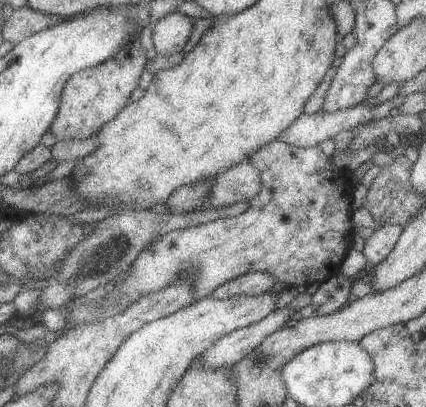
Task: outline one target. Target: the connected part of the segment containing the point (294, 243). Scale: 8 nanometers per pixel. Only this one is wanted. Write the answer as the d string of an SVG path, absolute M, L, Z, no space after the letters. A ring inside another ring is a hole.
M281 140L261 146L250 158L250 162L260 171L261 191L250 201L250 207L237 217L227 217L205 222L195 227L170 231L156 239L137 257L129 269L130 274L118 283L112 292L81 306L73 306L74 300L64 305L72 309L66 314L64 326L99 321L123 311L131 302L145 294L162 290L184 269L193 272L195 291L198 298L206 297L215 288L239 276L264 271L272 274L277 281L284 282L286 288L304 289L314 282L325 280L341 272L341 264L352 247L354 224L352 222L352 200L355 189L353 172L348 168L337 168L332 164L333 156L327 156L320 145L302 148L293 147Z

